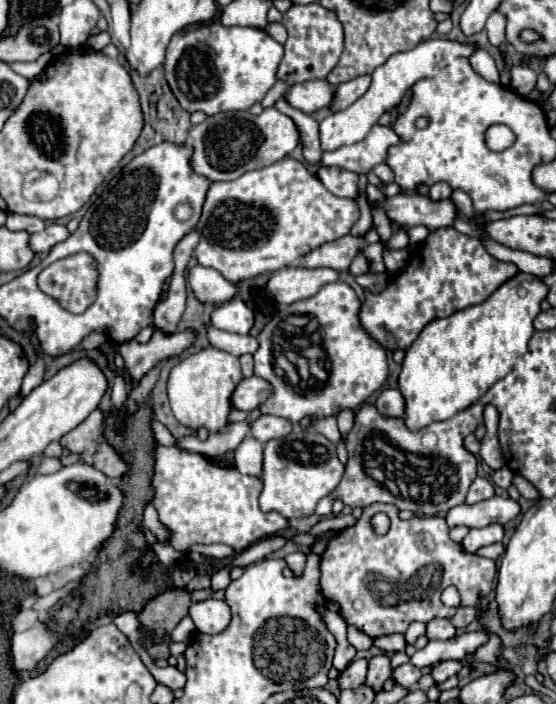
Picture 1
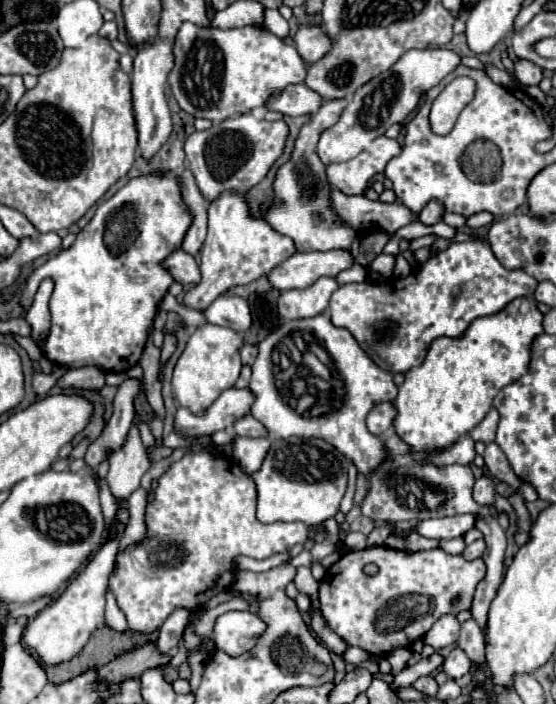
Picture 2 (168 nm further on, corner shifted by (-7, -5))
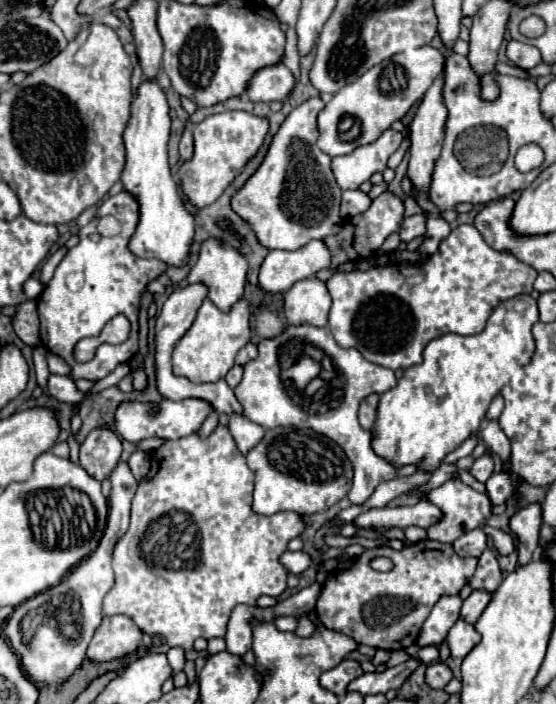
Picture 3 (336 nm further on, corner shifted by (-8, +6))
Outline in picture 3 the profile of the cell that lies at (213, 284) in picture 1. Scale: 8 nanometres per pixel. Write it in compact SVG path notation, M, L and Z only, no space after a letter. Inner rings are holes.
M146 80L138 88L138 96L132 102L132 118L124 132L126 142L126 166L122 172L122 190L130 192L138 200L138 226L128 242L128 250L138 258L158 258L170 266L182 266L188 260L188 250L194 238L194 216L184 208L182 196L178 194L176 180L170 174L168 166L168 136L170 136L170 106L166 102L166 94L160 90L156 80Z

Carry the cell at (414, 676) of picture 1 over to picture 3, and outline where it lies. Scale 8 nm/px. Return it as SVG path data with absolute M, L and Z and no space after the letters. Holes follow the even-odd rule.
M444 662L430 664L426 670L426 684L430 688L444 688L452 680L452 670Z

